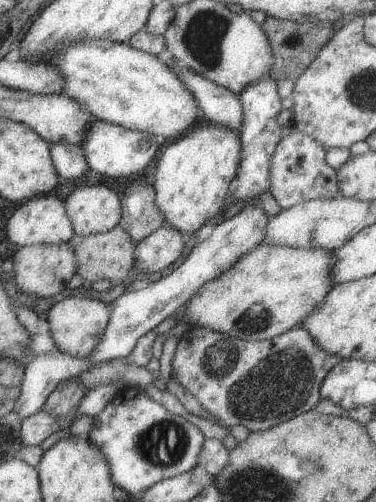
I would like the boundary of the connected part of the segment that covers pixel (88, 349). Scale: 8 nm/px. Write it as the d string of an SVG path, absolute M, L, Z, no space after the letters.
M66 297L48 312L50 333L57 349L65 354L87 358L95 352L95 346L103 340L112 313L112 305L93 298Z

